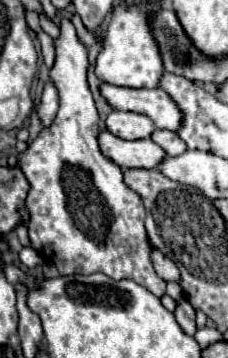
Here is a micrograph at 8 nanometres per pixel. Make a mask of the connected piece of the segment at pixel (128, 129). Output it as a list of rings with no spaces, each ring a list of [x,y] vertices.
[[[113,110],[107,120],[107,130],[123,140],[141,140],[141,138],[149,138],[155,130],[155,124],[137,112],[121,112],[121,110]]]

